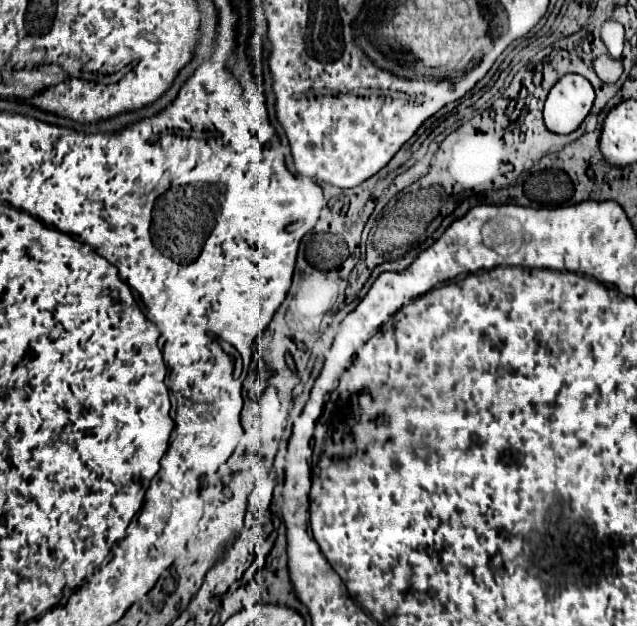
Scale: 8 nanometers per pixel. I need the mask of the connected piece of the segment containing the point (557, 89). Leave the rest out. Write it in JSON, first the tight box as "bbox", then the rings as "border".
{"bbox":[545,74,595,134],"border":[[[579,74],[563,76],[549,92],[545,100],[545,126],[557,134],[569,134],[589,114],[595,100],[593,86]]]}

